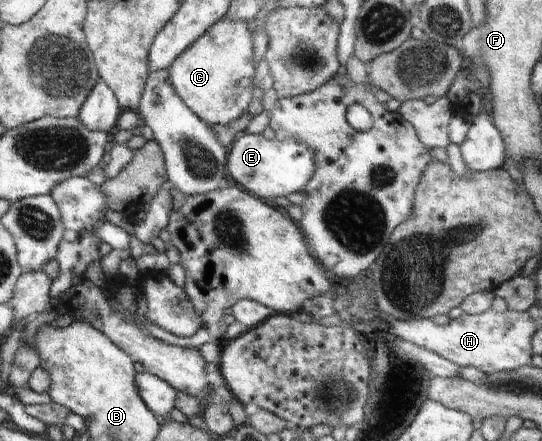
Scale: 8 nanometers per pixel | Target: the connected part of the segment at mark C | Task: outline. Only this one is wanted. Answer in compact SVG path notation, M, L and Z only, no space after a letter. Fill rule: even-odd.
M225 17L214 24L191 45L168 69L168 82L182 102L210 125L236 122L252 100L254 92L253 36L246 22L235 22Z

